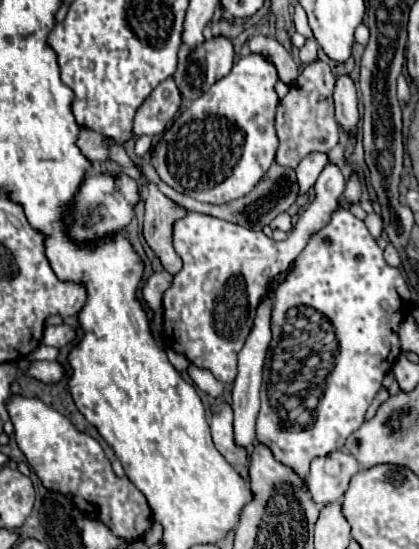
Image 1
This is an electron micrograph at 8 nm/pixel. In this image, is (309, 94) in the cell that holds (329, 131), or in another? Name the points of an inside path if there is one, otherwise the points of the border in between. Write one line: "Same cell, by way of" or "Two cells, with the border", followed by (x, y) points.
Same cell, by way of (327, 125)

